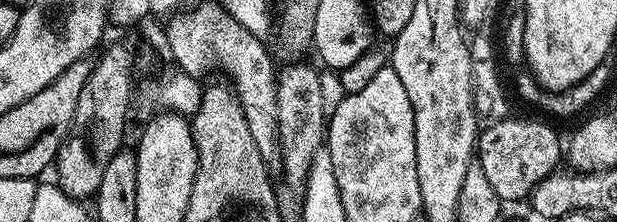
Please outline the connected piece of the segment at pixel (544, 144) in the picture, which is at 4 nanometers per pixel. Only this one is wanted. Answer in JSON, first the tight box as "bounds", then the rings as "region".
{"bounds":[477,118,561,202],"region":[[[508,118],[484,127],[477,137],[477,163],[503,202],[530,197],[537,184],[560,167],[559,160],[561,164],[561,140],[559,144],[558,134],[539,120]]]}

